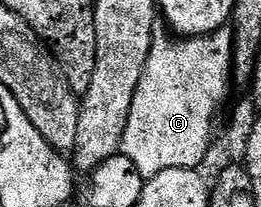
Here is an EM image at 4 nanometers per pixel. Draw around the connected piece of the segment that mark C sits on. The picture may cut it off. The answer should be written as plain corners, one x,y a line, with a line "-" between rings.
230,27
219,28
208,36
176,38
166,35
156,35
151,43
141,82
137,82
137,94
133,94
133,106
121,147
122,155
127,156
145,178
161,174
161,170
200,167
199,163
206,158
207,147
211,144
211,123
215,120
215,111
226,98
227,91
233,88
235,34

